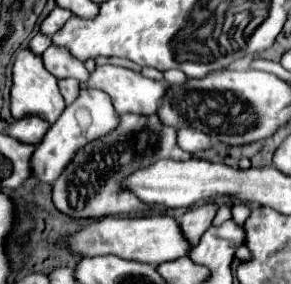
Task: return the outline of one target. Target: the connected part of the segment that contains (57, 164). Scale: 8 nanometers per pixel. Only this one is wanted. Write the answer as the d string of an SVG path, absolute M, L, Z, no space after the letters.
M82 89L78 99L64 109L60 119L46 131L44 139L36 145L36 151L30 159L32 175L42 183L54 183L62 169L66 167L66 161L74 157L74 153L86 145L86 141L94 141L94 137L102 137L102 133L110 133L114 125L118 123L116 111L110 103L110 95L100 89Z

